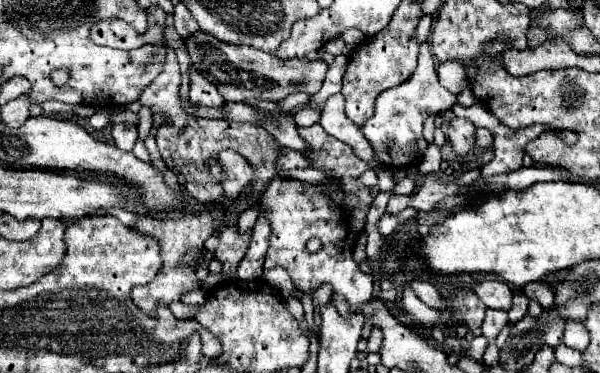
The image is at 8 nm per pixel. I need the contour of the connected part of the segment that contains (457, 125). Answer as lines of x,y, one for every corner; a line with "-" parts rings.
454,118
448,124
448,140
458,156
468,154
476,146
476,126
468,118

